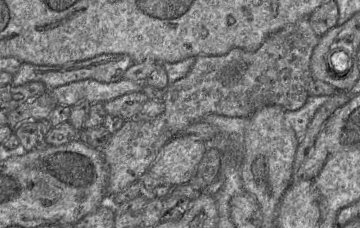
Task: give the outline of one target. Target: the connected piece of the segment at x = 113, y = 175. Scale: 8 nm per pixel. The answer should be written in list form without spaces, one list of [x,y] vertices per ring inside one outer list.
[[[309,17],[303,18],[266,37],[255,51],[233,47],[221,55],[197,56],[190,71],[184,77],[168,85],[165,89],[164,111],[150,120],[128,119],[122,127],[112,133],[109,141],[101,150],[108,168],[107,196],[113,197],[136,182],[148,172],[163,146],[181,131],[203,119],[210,113],[230,117],[249,117],[266,105],[279,105],[285,110],[300,108],[309,96],[309,85],[313,80],[310,61],[320,36],[311,27]]]

